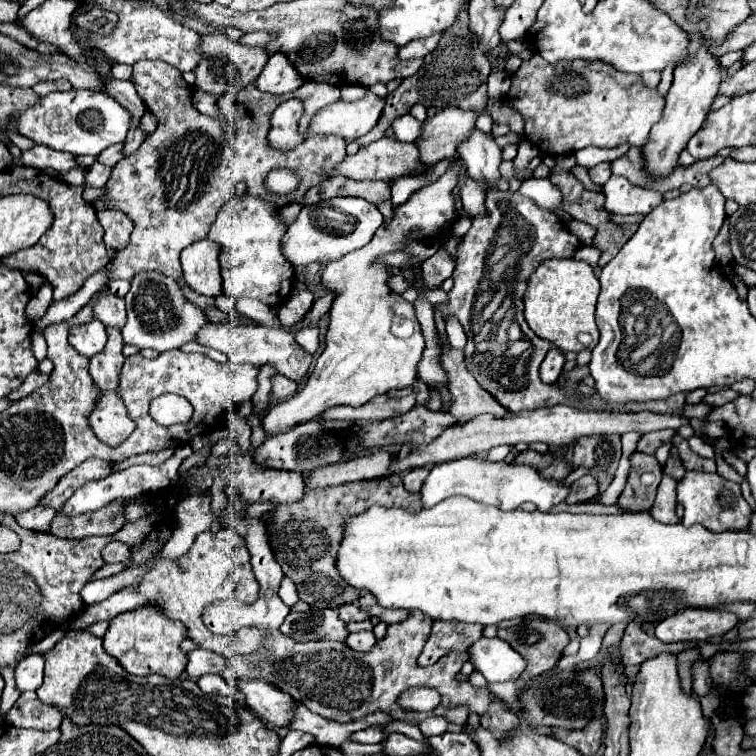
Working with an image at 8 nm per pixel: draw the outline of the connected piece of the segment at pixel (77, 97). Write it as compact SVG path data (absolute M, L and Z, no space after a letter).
M85 89L57 91L41 97L33 107L21 111L15 117L15 131L29 137L35 145L45 145L55 151L67 151L75 155L99 155L109 145L125 141L129 131L129 113L121 105L105 95Z

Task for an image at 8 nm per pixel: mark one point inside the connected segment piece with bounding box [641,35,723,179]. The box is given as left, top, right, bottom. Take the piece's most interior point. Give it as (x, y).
(695, 85)

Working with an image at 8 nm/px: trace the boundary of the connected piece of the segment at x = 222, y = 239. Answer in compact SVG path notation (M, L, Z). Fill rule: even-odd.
M249 193L245 195L233 195L217 213L217 221L213 223L207 239L213 239L219 247L221 247L221 275L223 275L223 291L233 297L233 299L241 299L241 297L253 297L269 307L279 307L291 293L293 287L293 265L289 265L289 261L285 261L285 257L281 257L281 237L285 233L285 225L281 223L279 215L277 215L277 205L259 197L253 197Z

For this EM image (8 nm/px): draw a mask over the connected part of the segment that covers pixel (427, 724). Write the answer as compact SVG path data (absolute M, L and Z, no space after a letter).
M427 717L417 727L421 729L425 737L433 737L433 735L441 735L447 731L447 721L443 717Z

